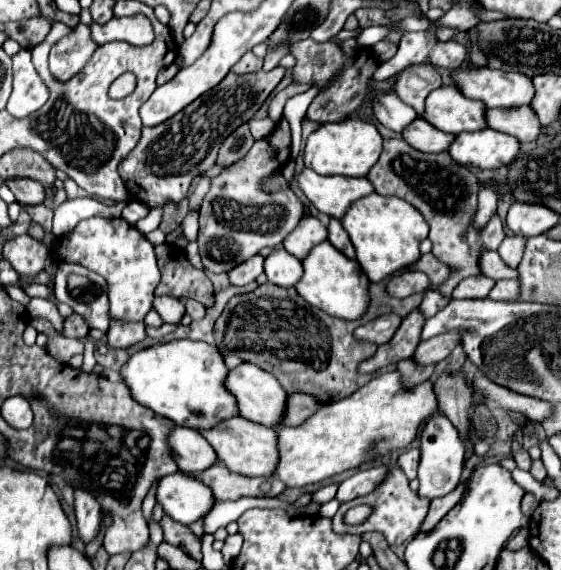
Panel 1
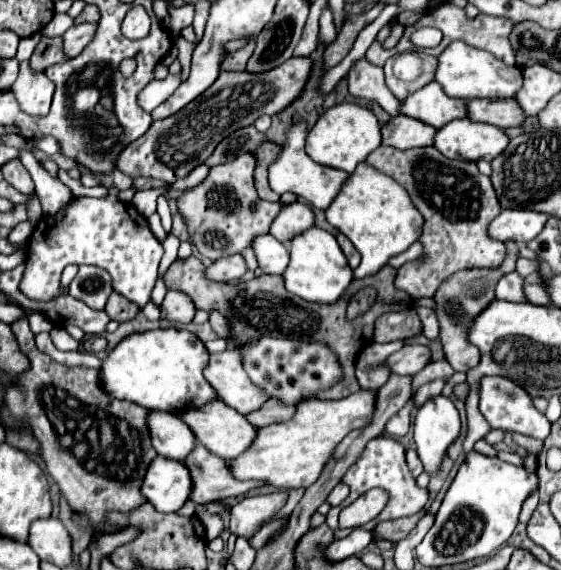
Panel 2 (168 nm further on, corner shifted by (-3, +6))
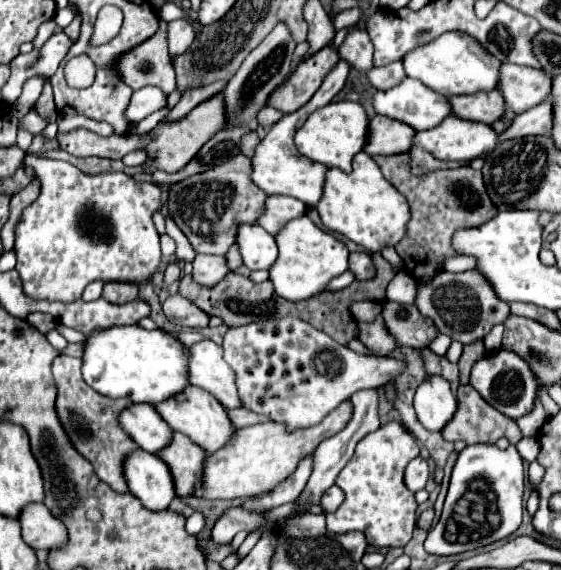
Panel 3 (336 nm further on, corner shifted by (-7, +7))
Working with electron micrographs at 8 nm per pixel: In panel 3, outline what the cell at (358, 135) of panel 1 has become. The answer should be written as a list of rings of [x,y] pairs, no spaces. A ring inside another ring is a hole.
[[[341,100],[341,102],[331,102],[319,110],[315,110],[305,124],[297,130],[295,134],[295,146],[299,154],[303,154],[309,160],[321,162],[325,166],[335,166],[343,172],[351,172],[351,160],[357,152],[367,142],[367,128],[369,128],[369,118],[363,110],[361,104]]]

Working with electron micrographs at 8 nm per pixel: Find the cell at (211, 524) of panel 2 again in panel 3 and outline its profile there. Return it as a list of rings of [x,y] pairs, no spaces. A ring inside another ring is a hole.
[[[193,512],[193,514],[187,518],[187,532],[189,532],[189,534],[199,534],[201,528],[203,528],[203,524],[205,524],[203,514]]]

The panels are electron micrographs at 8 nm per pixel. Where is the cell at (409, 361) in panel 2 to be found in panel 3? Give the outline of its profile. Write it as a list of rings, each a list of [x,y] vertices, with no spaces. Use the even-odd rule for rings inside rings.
[[[293,316],[229,328],[223,338],[223,350],[225,362],[235,372],[241,406],[267,416],[271,422],[285,424],[287,432],[319,424],[357,390],[385,386],[405,368],[393,356],[363,356],[335,344],[331,336]]]

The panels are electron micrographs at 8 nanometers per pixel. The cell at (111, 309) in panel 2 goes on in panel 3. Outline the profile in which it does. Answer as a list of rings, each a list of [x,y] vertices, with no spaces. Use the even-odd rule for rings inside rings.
[[[105,282],[103,298],[113,304],[125,304],[127,300],[137,298],[137,284],[133,282]]]

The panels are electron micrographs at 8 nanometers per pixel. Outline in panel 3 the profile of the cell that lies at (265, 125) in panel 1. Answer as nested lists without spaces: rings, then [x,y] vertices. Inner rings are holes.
[[[267,106],[267,108],[263,108],[263,112],[259,112],[259,124],[261,126],[273,126],[281,116],[283,116],[283,112],[275,110],[273,106]]]

